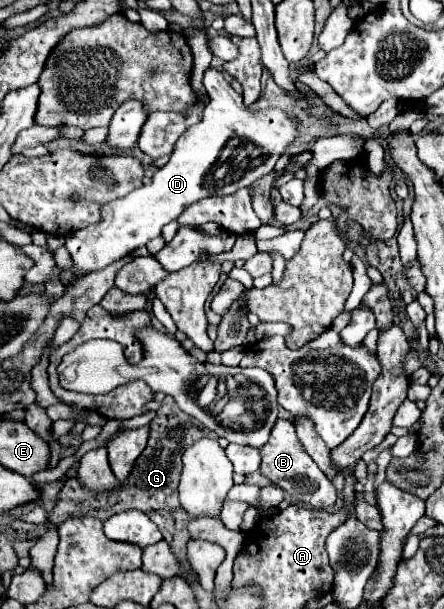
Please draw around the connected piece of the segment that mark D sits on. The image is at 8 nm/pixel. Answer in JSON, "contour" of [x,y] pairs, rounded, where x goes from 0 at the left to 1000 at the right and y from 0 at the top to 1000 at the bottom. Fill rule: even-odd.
{"contour":[[[473,108],[459,118],[459,144],[473,158],[473,171],[459,177],[455,197],[401,227],[378,269],[347,286],[338,305],[230,338],[230,361],[221,368],[149,388],[167,456],[176,456],[180,447],[185,453],[221,447],[360,388],[365,371],[396,361],[432,332],[523,319],[536,309],[563,305],[617,276],[644,236],[662,230],[667,210],[631,177],[568,184],[545,171],[545,158],[523,148],[495,115]],[[527,230],[541,233],[532,243],[518,240]]]}

